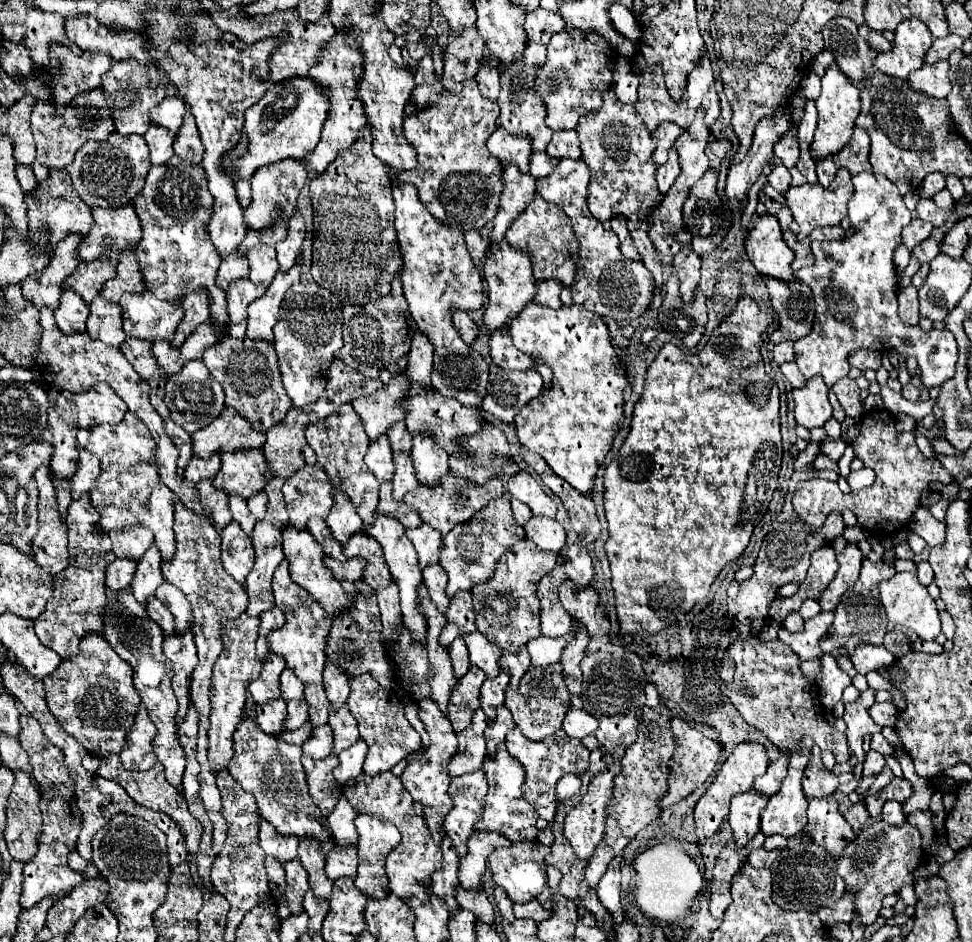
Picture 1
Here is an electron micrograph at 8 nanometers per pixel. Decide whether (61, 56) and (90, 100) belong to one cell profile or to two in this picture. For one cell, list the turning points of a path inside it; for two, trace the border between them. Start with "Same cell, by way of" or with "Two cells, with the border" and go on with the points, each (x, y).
Two cells, with the border (52, 98), (56, 101), (57, 113), (64, 114), (65, 107), (78, 94), (81, 94), (84, 90), (91, 90), (92, 88), (102, 86)

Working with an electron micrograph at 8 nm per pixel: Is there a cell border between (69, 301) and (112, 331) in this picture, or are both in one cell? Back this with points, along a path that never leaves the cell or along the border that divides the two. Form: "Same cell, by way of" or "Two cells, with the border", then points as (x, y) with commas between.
Two cells, with the border (86, 332), (86, 322), (90, 311), (89, 304)

